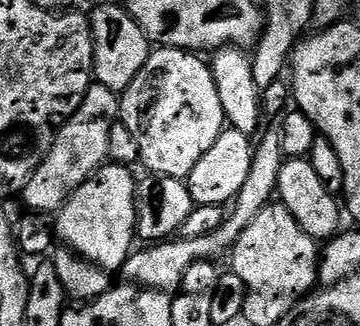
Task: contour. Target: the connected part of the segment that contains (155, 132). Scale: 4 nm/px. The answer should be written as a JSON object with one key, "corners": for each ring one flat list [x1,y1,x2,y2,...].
{"corners":[[153,48,148,54,144,70,120,97,122,122,136,138,140,148,140,161,148,168,149,174,186,179,190,171,194,171,198,159,202,159,202,155,214,147,218,135,226,128,222,99,218,99,218,87,214,83,211,64,200,57,203,56,187,49]]}

